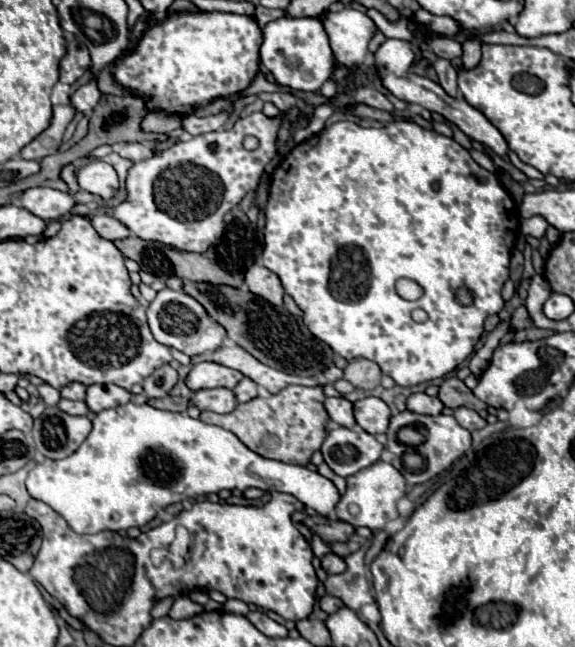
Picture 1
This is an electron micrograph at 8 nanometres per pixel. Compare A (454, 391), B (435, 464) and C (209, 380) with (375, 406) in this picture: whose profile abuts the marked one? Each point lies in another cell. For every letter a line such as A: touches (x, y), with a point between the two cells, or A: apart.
A: apart
B: touches (388, 425)
C: apart

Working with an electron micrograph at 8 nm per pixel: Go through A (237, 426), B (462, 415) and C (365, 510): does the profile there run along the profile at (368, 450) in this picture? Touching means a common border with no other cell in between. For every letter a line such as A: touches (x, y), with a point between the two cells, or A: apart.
A: touches (323, 439)
B: apart
C: touches (363, 469)

